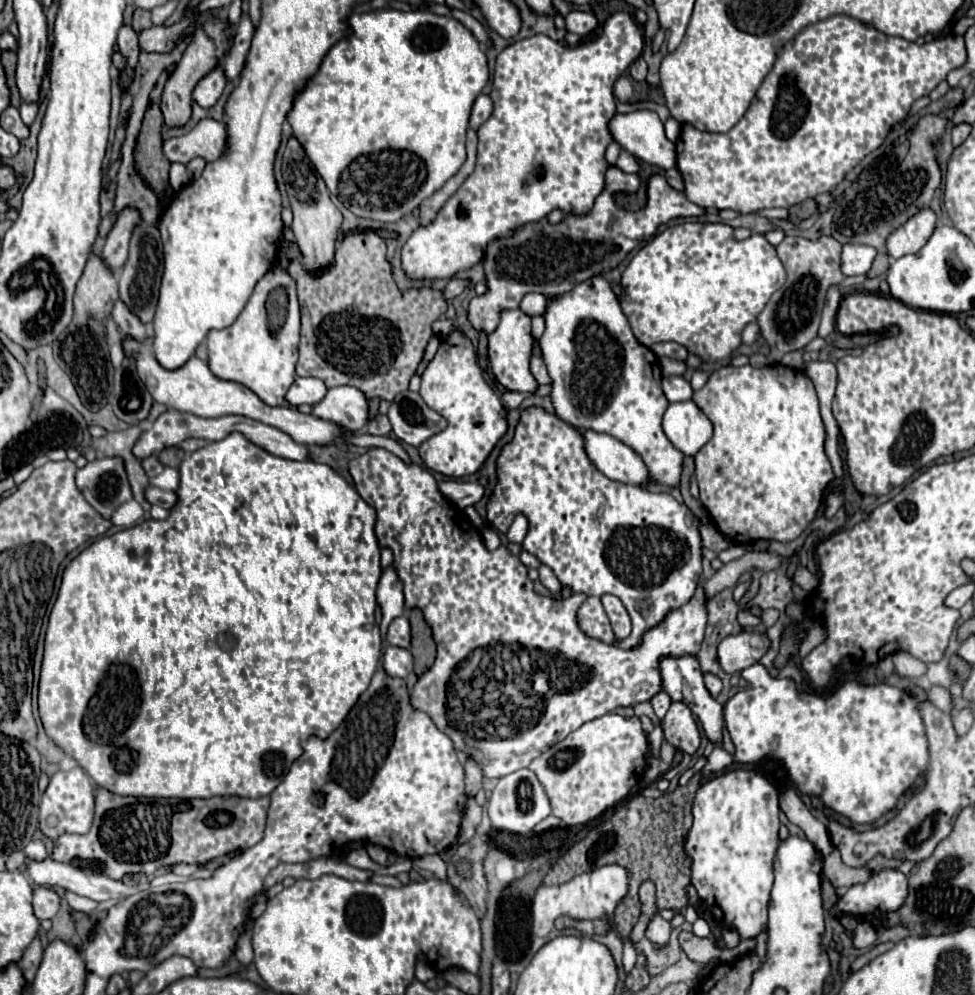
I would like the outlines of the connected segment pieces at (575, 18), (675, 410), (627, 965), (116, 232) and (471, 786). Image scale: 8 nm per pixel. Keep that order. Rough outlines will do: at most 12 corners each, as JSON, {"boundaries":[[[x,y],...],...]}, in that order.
{"boundaries":[[[574,10],[566,16],[568,32],[588,36],[598,20],[590,12]],[[692,400],[670,404],[662,428],[672,446],[694,456],[712,422]],[[624,940],[624,974],[636,964],[634,952],[630,940]],[[136,208],[120,210],[106,236],[102,258],[110,270],[128,258],[128,242],[140,224]],[[466,760],[466,784],[470,796],[476,796],[482,782],[482,770]]]}

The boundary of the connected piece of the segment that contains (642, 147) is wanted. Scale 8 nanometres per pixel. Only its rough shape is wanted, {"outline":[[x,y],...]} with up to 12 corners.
{"outline":[[652,110],[614,114],[612,140],[658,168],[676,166],[674,144]]}

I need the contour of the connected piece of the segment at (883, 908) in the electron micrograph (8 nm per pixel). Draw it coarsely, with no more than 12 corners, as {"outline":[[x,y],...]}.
{"outline":[[880,870],[844,890],[838,910],[858,918],[898,910],[908,878]]}

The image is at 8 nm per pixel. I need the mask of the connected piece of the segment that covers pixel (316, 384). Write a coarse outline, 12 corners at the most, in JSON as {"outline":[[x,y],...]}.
{"outline":[[296,378],[286,394],[290,406],[314,406],[328,388],[320,378]]}

